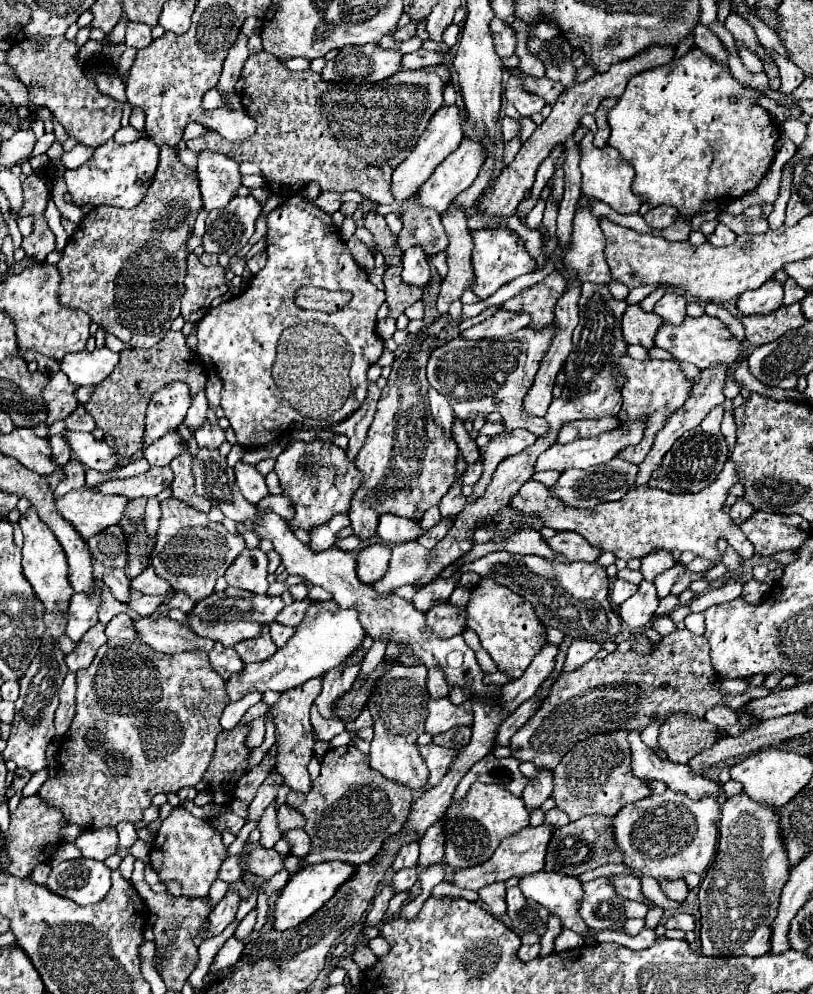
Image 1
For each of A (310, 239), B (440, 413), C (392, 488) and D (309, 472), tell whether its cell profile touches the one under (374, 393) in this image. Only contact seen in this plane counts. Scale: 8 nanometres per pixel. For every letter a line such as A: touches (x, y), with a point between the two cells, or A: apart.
A: touches (353, 412)
B: apart
C: touches (369, 424)
D: touches (348, 455)

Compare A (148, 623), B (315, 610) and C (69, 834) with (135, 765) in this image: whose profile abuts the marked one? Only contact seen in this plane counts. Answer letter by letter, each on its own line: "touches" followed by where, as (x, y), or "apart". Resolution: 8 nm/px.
A: touches (165, 652)
B: touches (225, 691)
C: touches (76, 824)

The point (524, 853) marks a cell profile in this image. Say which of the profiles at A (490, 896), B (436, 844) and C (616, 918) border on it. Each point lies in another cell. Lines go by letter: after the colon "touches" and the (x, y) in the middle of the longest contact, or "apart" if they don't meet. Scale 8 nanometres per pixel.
A: touches (491, 884)
B: apart
C: apart

